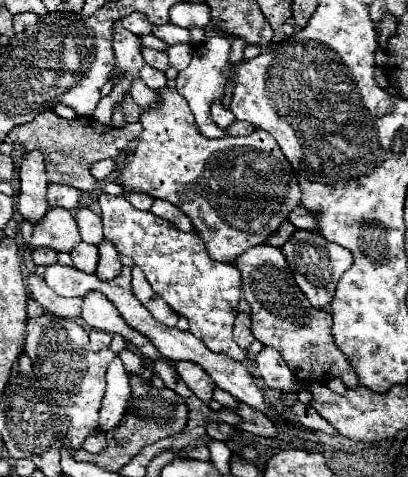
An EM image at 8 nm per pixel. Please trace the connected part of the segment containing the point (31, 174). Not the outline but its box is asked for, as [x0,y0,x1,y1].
[17,153,49,223]

